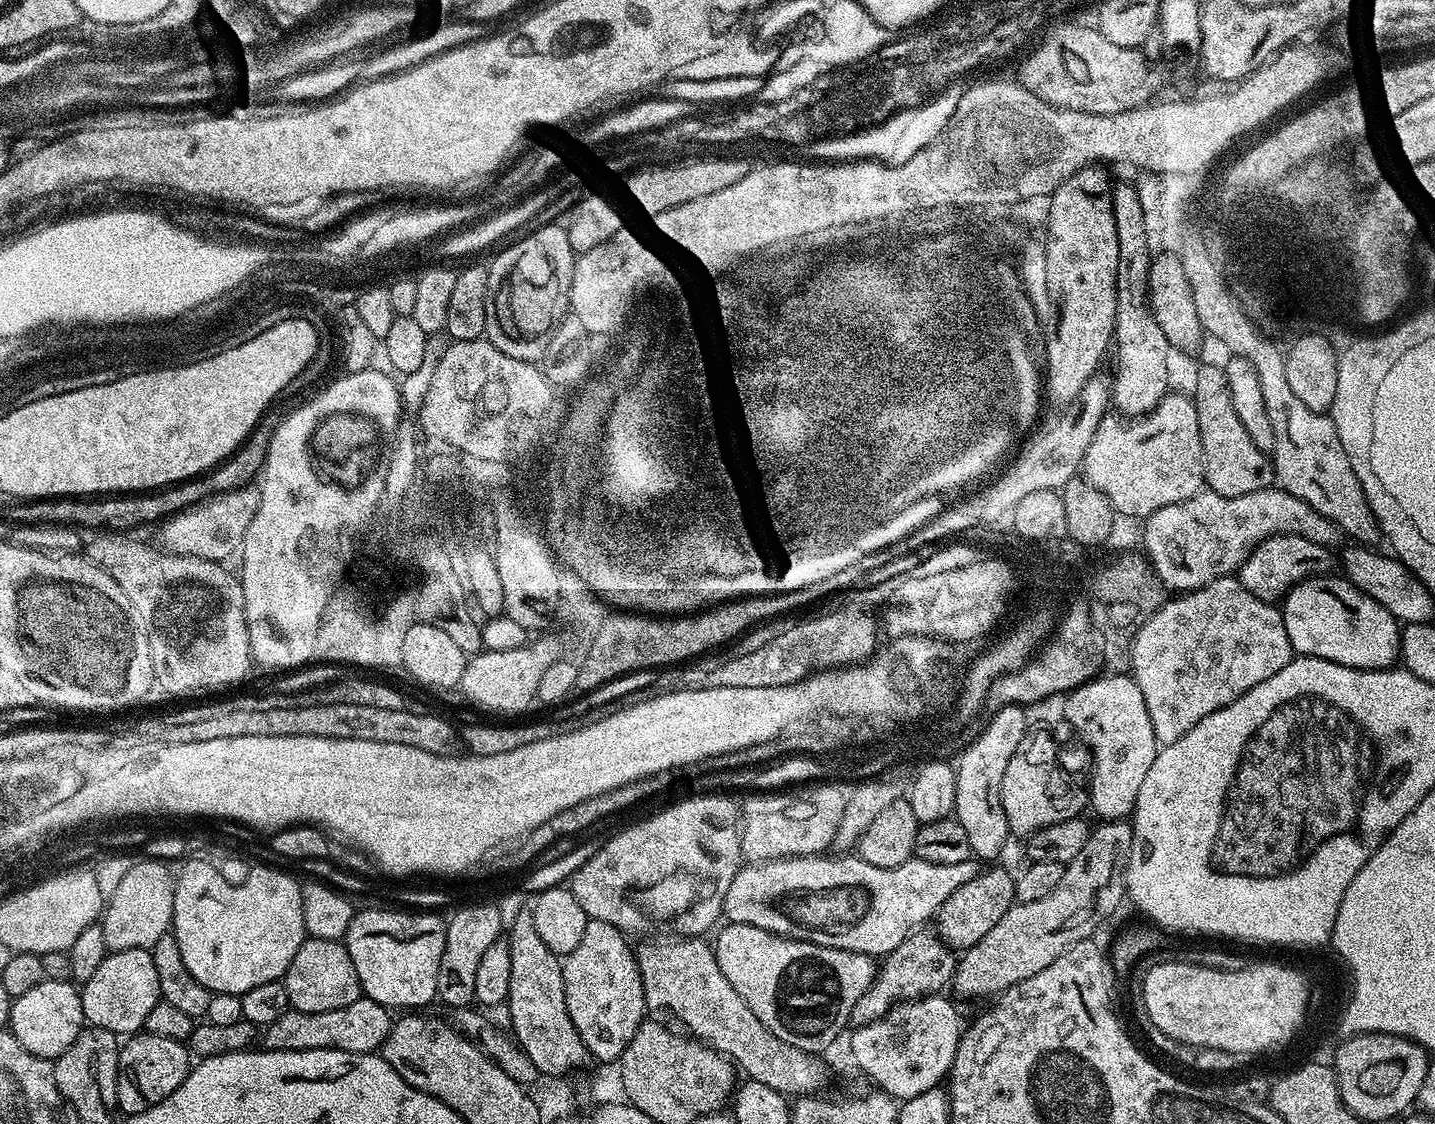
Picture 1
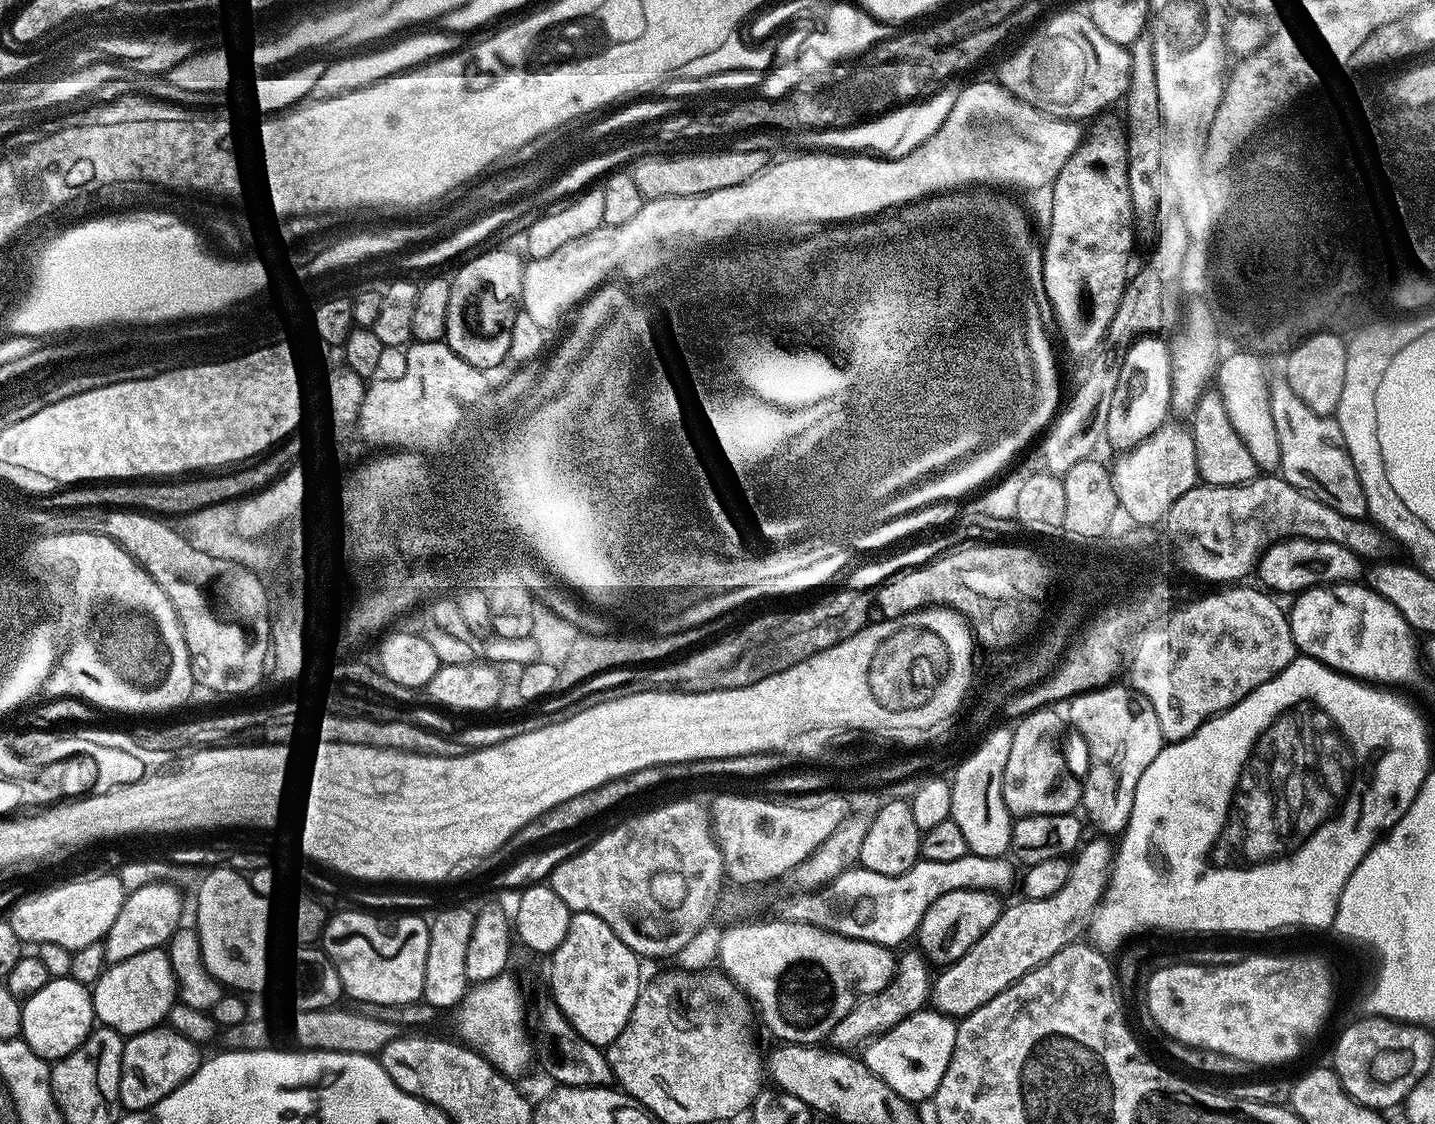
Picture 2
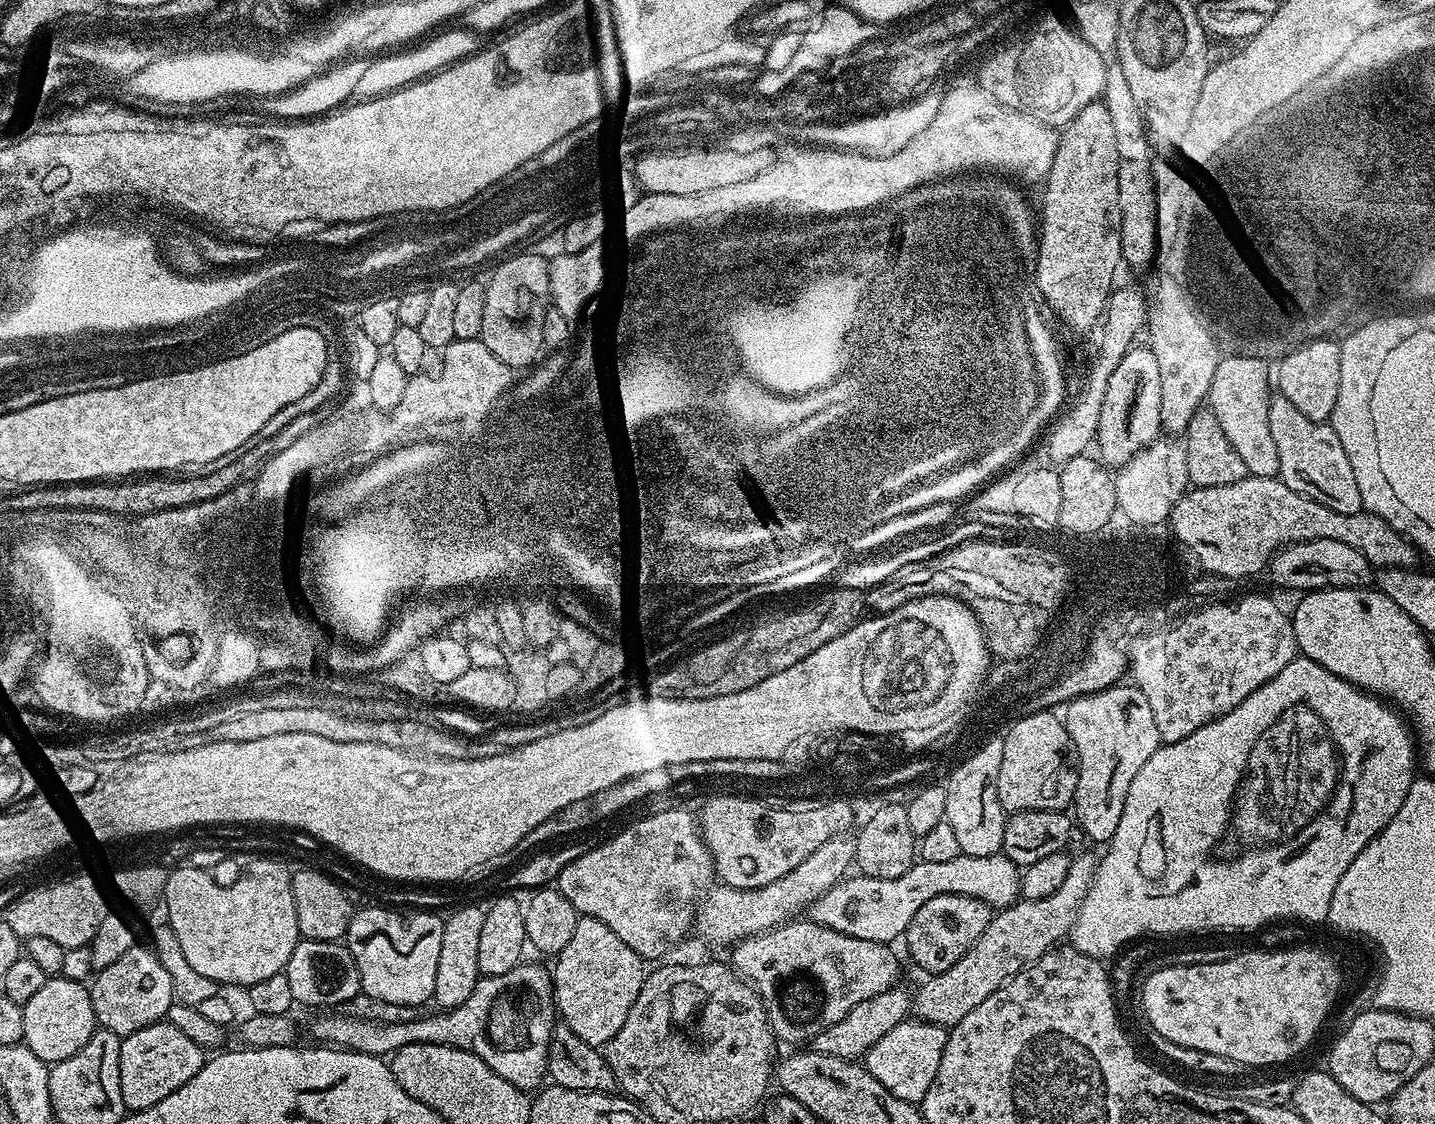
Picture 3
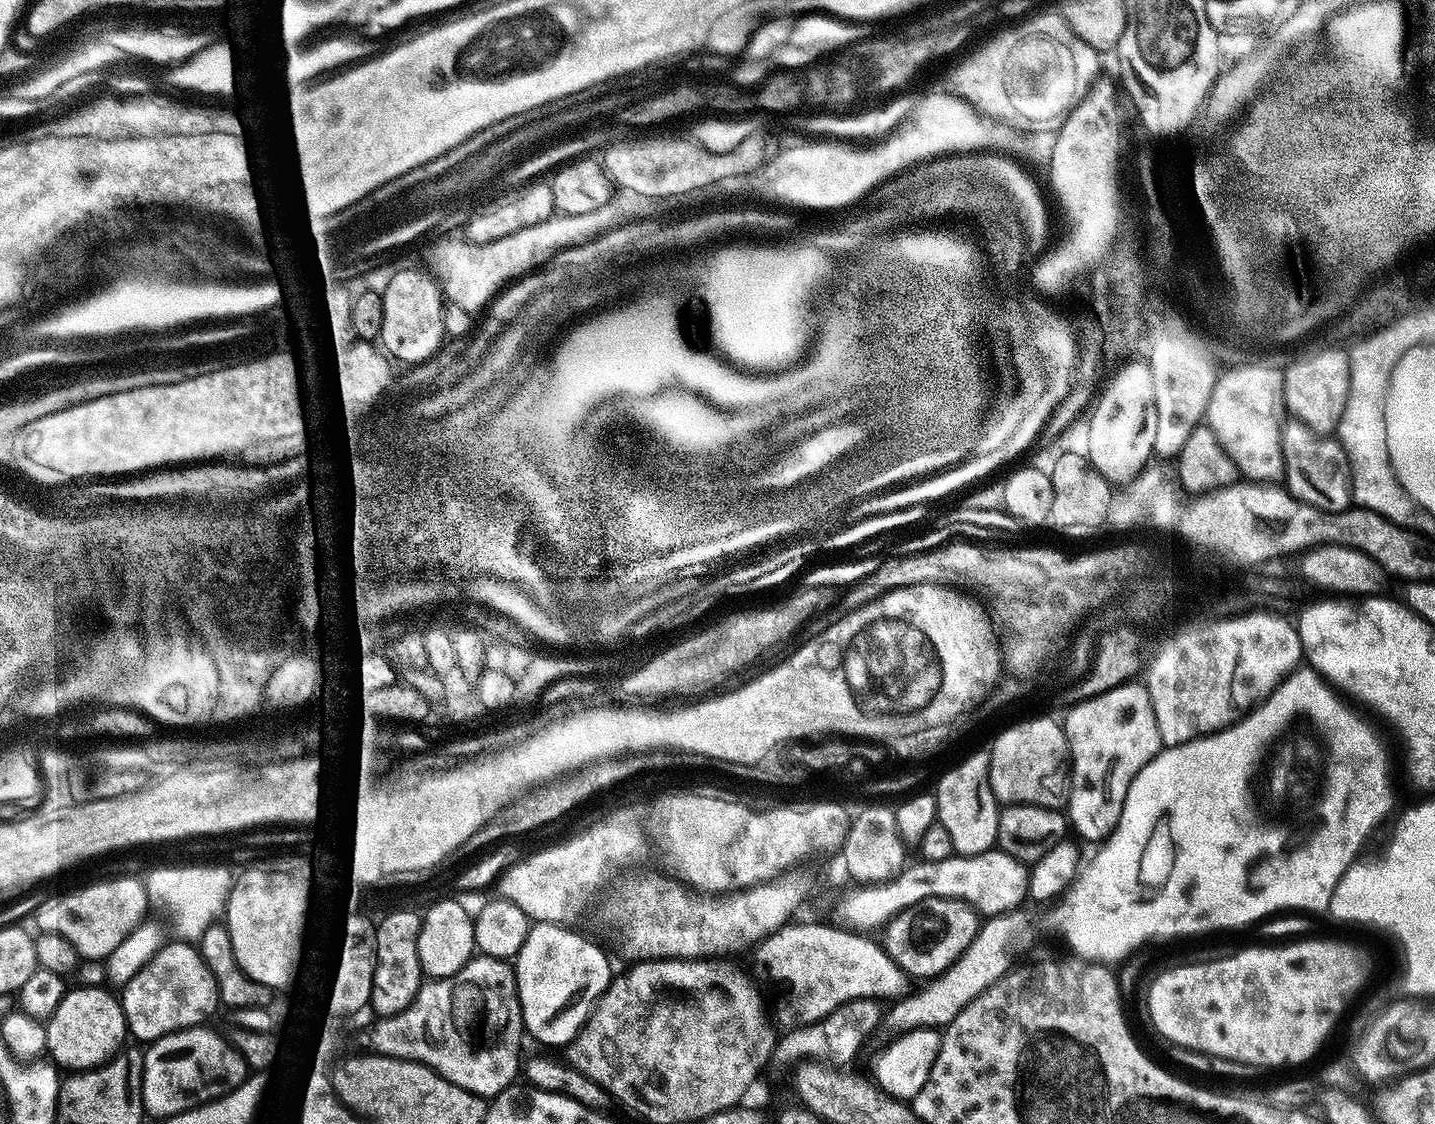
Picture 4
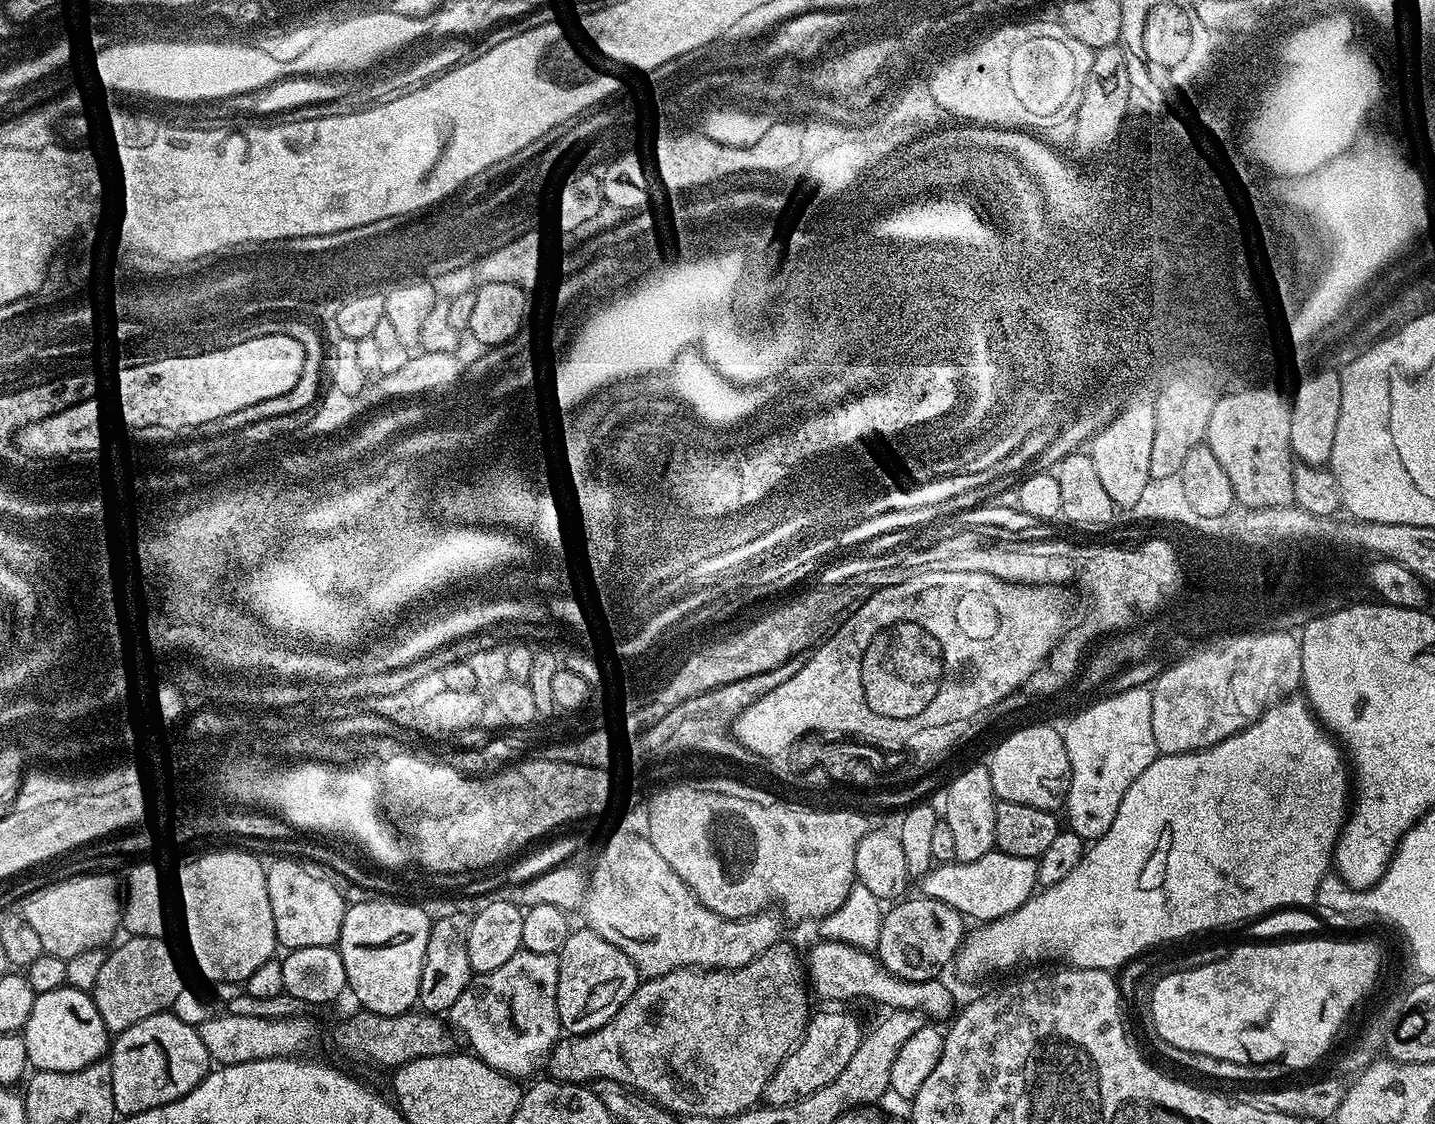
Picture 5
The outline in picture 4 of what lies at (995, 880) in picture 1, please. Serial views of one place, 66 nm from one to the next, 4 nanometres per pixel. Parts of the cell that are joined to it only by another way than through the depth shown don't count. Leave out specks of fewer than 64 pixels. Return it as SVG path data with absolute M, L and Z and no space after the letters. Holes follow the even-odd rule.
M931 896L929 900L923 900L922 903L908 908L905 912L898 913L895 918L888 921L882 932L884 935L882 947L887 952L888 957L904 972L908 973L909 977L928 976L924 978L935 978L943 976L944 971L970 946L970 942L974 942L974 938L980 933L981 923L980 913L975 908L971 908L965 900Z

